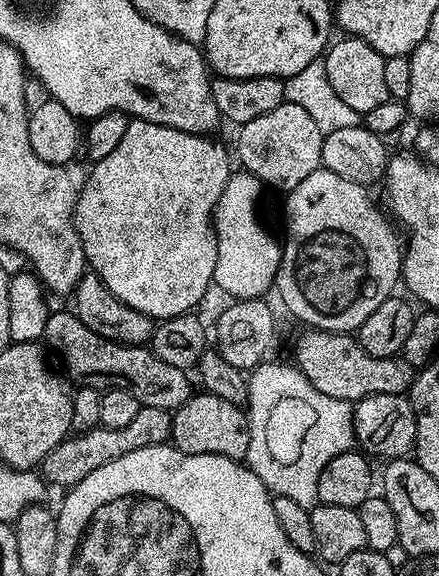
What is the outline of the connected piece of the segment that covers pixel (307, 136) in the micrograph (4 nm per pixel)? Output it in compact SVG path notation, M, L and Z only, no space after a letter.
M284 100L273 112L265 112L265 116L257 116L257 120L249 120L249 124L238 127L239 143L234 153L244 171L258 178L264 187L289 192L309 176L309 172L320 169L323 157L323 133L318 130L305 109L298 104Z

